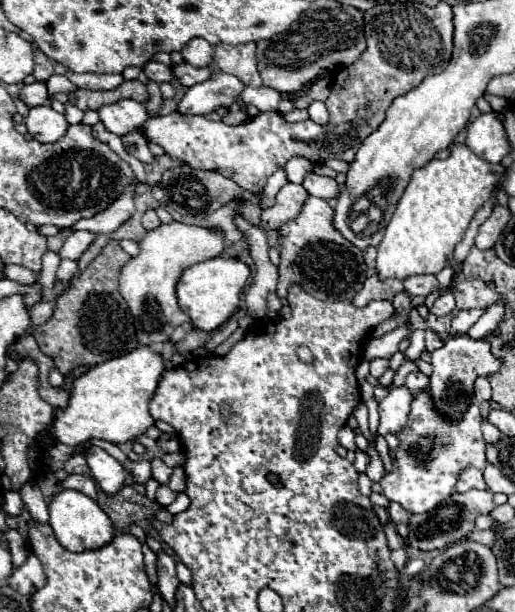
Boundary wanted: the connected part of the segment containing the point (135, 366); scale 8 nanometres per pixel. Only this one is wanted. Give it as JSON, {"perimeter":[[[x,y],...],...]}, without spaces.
{"perimeter":[[[138,346],[138,350],[132,350],[122,358],[112,358],[90,368],[74,380],[68,406],[54,418],[50,436],[68,446],[76,446],[92,438],[102,438],[114,444],[136,440],[154,424],[148,412],[148,402],[158,386],[162,370],[164,362],[160,354],[154,354],[148,346]]]}

